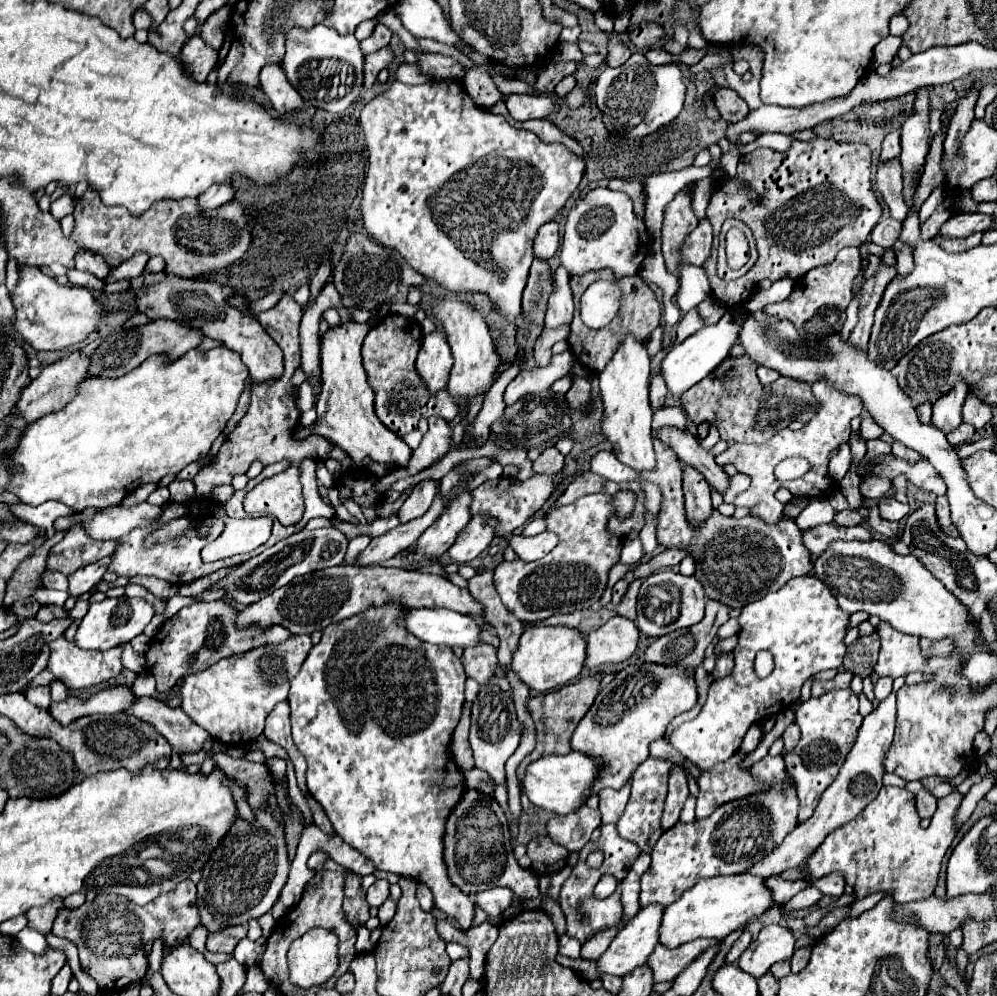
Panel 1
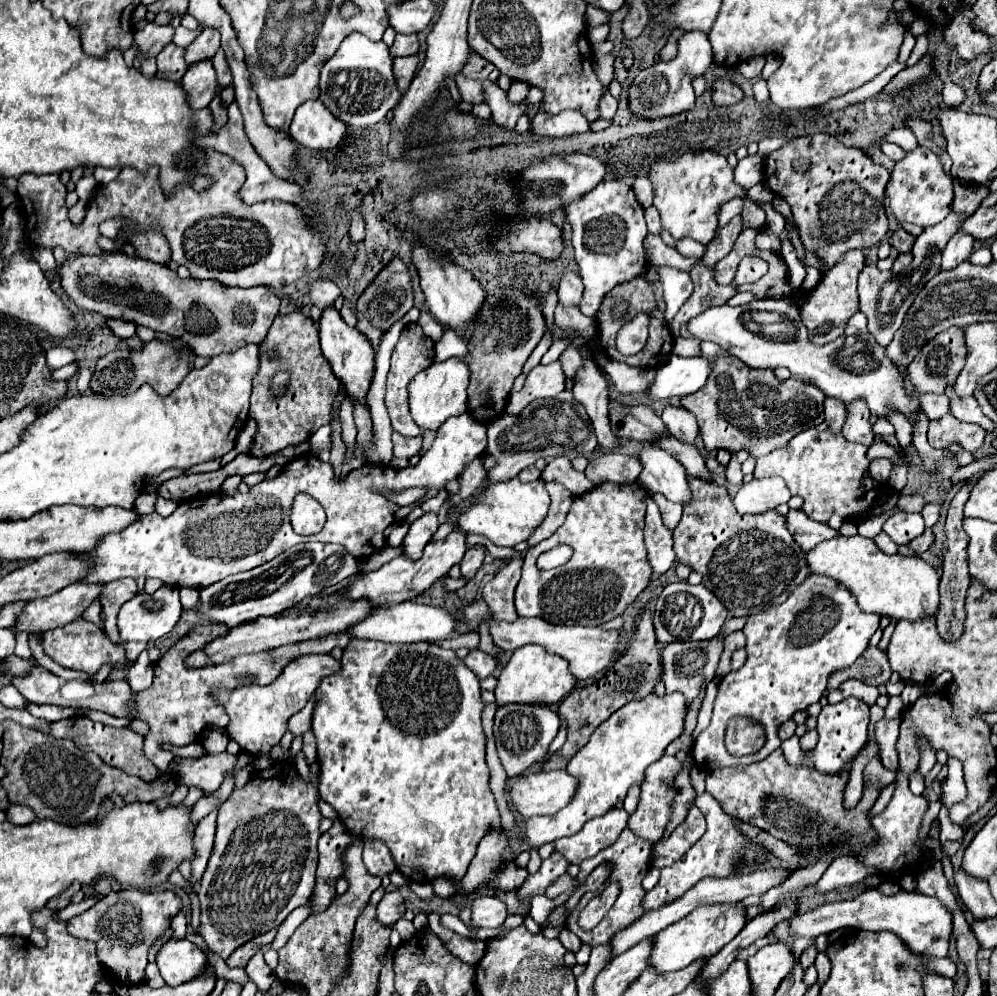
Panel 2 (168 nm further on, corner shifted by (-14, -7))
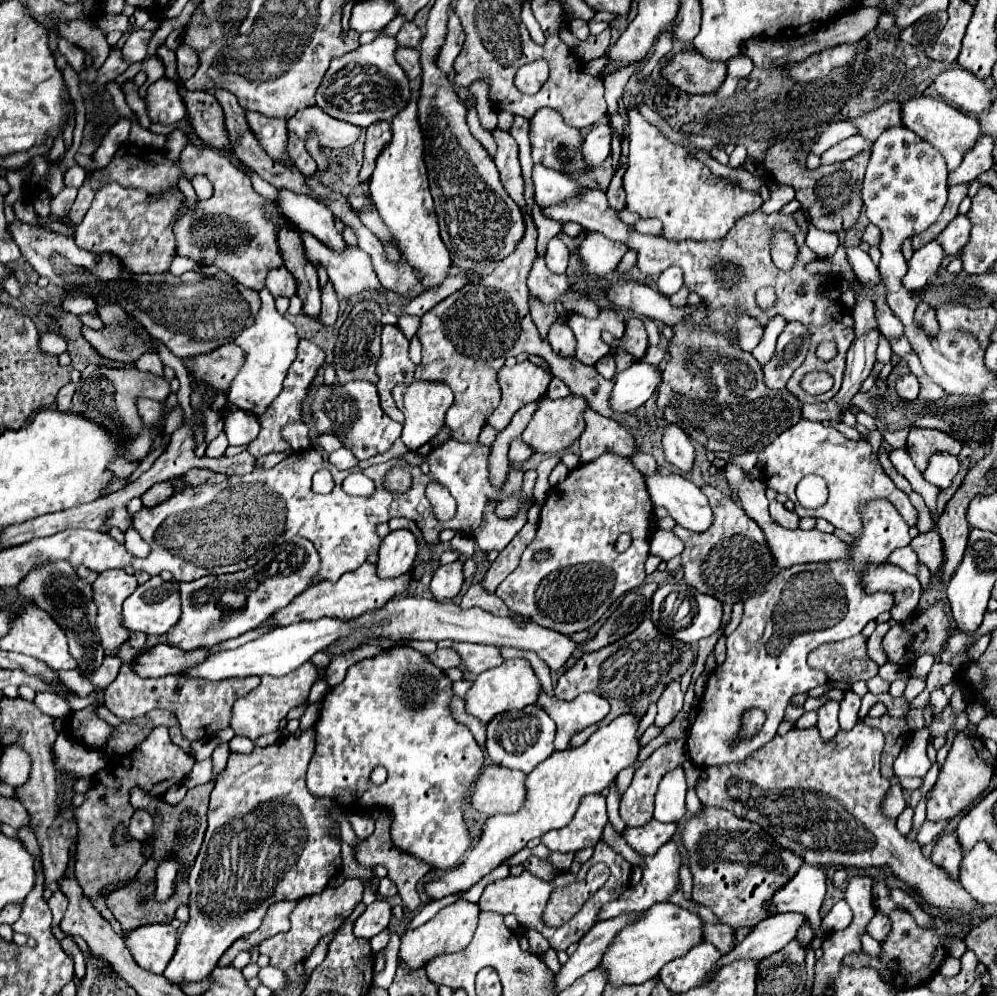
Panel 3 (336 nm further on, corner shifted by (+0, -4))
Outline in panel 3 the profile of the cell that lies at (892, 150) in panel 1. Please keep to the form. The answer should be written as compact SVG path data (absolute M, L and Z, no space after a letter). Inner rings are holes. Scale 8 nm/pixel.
M855 135L855 137L849 137L841 143L837 143L835 147L827 149L823 155L821 155L821 163L827 165L827 163L835 163L835 161L845 161L845 159L851 159L863 151L873 151L873 143L861 135Z

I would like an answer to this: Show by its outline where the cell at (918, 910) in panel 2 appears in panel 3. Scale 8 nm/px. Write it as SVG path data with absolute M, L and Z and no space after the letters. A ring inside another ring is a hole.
M779 913L773 917L767 917L755 929L727 955L719 959L719 967L733 963L737 959L765 959L777 949L783 949L795 935L797 929L807 921L807 917L801 917L799 913Z

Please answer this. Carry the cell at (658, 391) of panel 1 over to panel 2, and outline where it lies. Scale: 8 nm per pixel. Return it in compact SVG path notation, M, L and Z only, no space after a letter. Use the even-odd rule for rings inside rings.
M667 406L663 416L661 416L663 424L667 426L667 430L681 442L693 444L699 436L699 428L697 428L697 420L695 416L691 416L691 412L687 412L685 408L675 408L675 406Z

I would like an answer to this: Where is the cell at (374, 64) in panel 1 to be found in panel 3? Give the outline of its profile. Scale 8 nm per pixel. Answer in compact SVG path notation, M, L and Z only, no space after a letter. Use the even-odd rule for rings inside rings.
M399 47L397 49L397 63L405 69L407 77L411 81L415 81L421 75L421 65L419 65L419 53L415 49L407 49L407 47Z

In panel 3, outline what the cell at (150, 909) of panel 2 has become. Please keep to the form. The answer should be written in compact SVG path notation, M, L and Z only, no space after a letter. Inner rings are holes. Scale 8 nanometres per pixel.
M55 891L53 897L49 899L49 909L53 911L53 927L59 927L61 919L63 919L63 913L67 911L67 897L61 893L61 891Z

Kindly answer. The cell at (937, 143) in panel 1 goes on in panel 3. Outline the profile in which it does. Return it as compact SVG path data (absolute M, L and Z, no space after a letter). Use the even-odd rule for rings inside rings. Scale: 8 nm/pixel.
M869 225L863 233L863 241L867 241L871 247L879 247L881 243L881 231L875 225Z

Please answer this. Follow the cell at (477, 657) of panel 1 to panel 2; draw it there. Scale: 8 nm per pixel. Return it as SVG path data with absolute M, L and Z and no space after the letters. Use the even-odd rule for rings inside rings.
M471 650L465 658L463 658L465 666L471 668L479 678L487 678L493 674L495 666L497 666L497 660L485 652L479 652L479 650Z

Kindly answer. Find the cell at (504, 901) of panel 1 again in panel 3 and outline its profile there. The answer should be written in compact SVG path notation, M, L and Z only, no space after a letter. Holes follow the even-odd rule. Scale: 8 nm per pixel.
M457 899L453 905L447 905L445 909L441 909L425 925L421 925L417 929L405 929L403 935L401 935L399 957L409 965L409 969L417 969L417 967L427 965L429 959L439 955L439 953L463 949L471 941L471 937L473 937L473 933L477 929L477 917L479 917L479 905L477 903Z

